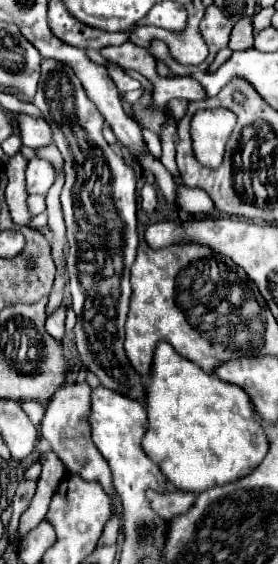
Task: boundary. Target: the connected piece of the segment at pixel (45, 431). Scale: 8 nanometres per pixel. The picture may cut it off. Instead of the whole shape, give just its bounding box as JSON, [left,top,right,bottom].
[40,383,116,507]

